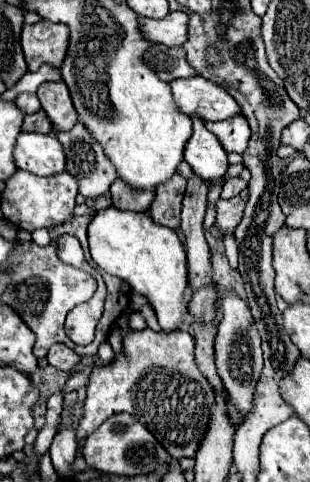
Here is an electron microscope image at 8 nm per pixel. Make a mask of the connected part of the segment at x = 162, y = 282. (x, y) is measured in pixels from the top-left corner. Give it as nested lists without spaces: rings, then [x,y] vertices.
[[[110,206],[106,210],[98,210],[90,220],[88,242],[92,260],[102,270],[124,278],[136,294],[142,294],[150,300],[150,306],[156,310],[158,322],[164,332],[182,328],[182,316],[186,312],[182,294],[188,284],[186,252],[184,244],[172,228],[156,224],[150,214]]]

